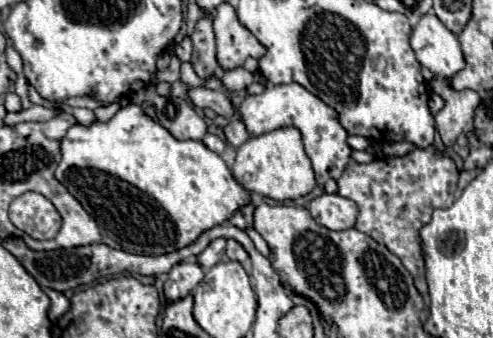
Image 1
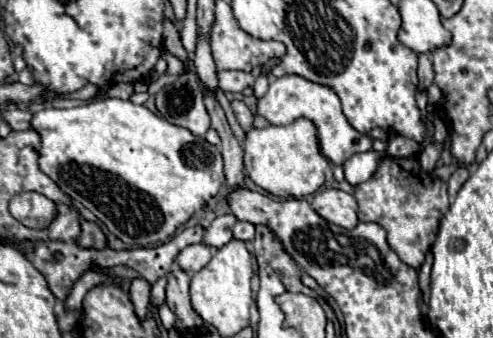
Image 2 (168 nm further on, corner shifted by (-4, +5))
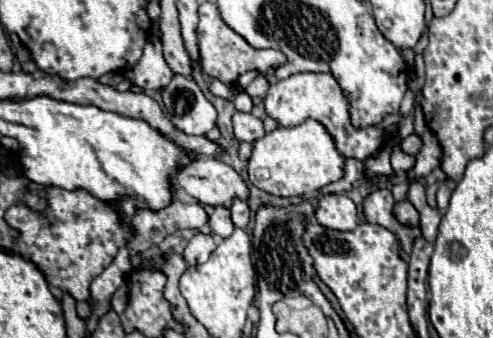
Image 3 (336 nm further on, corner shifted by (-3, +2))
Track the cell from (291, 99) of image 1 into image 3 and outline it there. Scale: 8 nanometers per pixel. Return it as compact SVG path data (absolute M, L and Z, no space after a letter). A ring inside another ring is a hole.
M305 72L305 74L293 74L285 80L279 80L277 84L273 84L269 88L269 92L265 96L265 110L281 126L301 124L307 118L321 122L327 128L327 132L335 138L337 150L347 158L367 160L379 148L383 148L387 142L387 134L379 126L369 126L369 130L367 130L367 128L355 128L351 124L349 102L345 98L341 86L337 84L333 74L329 74L329 72L317 72L317 74Z

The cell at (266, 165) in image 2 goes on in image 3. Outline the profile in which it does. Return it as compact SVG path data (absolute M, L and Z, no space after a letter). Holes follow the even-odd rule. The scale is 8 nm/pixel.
M305 120L293 128L277 128L253 144L249 180L275 196L313 196L319 188L337 182L345 172L345 156L335 148L333 136L317 120Z

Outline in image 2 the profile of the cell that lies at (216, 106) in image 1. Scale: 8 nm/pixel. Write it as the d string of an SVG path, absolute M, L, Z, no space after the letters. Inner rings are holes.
M232 101L232 111L234 111L240 127L244 131L250 131L252 129L252 113L250 113L250 109L242 101Z

